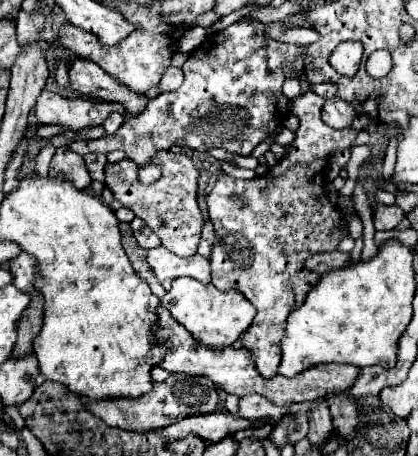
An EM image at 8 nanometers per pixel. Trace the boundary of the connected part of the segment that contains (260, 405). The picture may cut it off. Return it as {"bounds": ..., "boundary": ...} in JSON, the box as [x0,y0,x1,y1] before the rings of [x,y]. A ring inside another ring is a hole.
{"bounds":[237,393,289,421],"boundary":[[[251,393],[251,395],[245,395],[245,397],[239,399],[237,413],[239,413],[239,417],[245,417],[245,419],[265,419],[265,417],[269,417],[269,419],[275,421],[275,419],[287,415],[289,409],[277,407],[271,401],[267,401],[265,397]],[[277,413],[281,413],[281,415],[277,415]]]}

